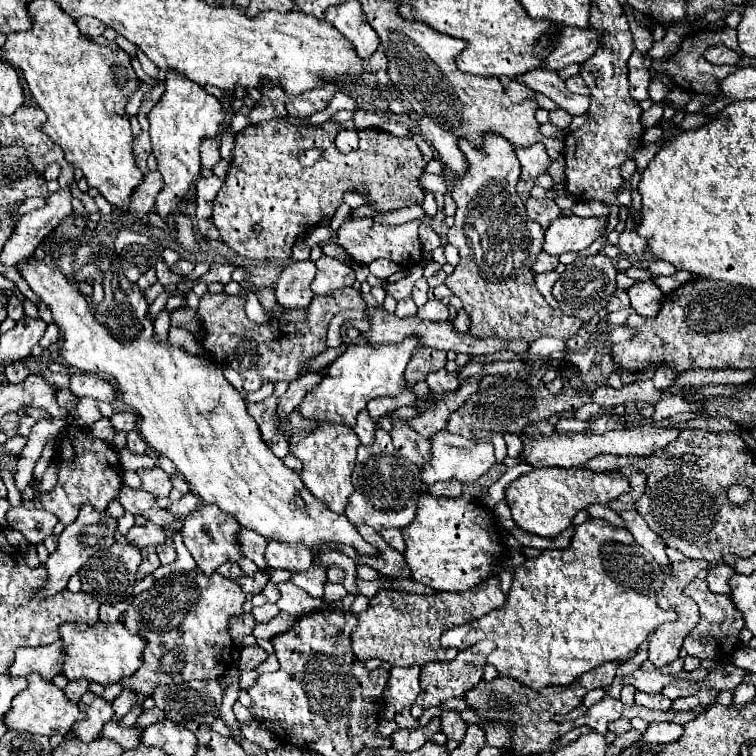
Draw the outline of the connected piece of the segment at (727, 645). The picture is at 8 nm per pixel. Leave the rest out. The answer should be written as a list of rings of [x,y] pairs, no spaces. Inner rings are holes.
[[[695,578],[687,588],[685,594],[689,598],[693,598],[699,606],[701,618],[697,622],[697,626],[691,630],[691,634],[685,638],[683,648],[687,650],[687,654],[697,656],[699,660],[727,660],[729,656],[723,654],[733,654],[739,648],[739,632],[743,628],[743,614],[733,606],[733,600],[729,598],[729,594],[713,594],[711,590],[707,590],[707,582]]]

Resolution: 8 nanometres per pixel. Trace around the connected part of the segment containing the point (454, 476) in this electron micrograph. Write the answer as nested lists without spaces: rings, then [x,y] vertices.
[[[437,432],[433,436],[431,452],[433,452],[433,458],[431,458],[429,464],[423,466],[423,474],[421,474],[425,484],[435,484],[435,482],[443,482],[443,480],[457,480],[461,484],[473,484],[495,464],[493,444],[489,444],[489,442],[469,442],[459,434]]]

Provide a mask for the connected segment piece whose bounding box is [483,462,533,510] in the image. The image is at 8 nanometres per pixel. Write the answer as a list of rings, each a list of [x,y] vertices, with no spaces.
[[[529,462],[517,464],[517,466],[509,468],[509,470],[507,470],[507,472],[489,488],[487,496],[483,496],[483,504],[485,504],[489,510],[493,510],[495,504],[497,504],[499,500],[505,498],[505,488],[507,488],[515,478],[519,478],[519,476],[523,476],[523,474],[529,474],[531,470],[533,470],[533,466],[529,466]]]

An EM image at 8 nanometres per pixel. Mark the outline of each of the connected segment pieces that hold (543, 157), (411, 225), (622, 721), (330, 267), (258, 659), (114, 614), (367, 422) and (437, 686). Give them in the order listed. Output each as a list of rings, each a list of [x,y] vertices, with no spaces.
[[[535,144],[535,146],[529,146],[529,148],[515,148],[517,152],[517,158],[521,162],[521,180],[535,180],[539,178],[541,174],[547,172],[549,164],[551,164],[551,158],[547,156],[543,144]]]
[[[363,216],[363,218],[349,218],[337,230],[337,242],[359,264],[369,264],[375,258],[389,258],[395,264],[403,266],[403,268],[411,268],[411,266],[415,266],[415,264],[419,264],[423,260],[423,256],[421,256],[423,248],[421,248],[419,236],[417,236],[419,224],[421,224],[421,220],[413,220],[413,222],[399,224],[399,226],[383,226],[381,222],[377,222],[373,218],[367,218],[367,216]]]
[[[617,718],[617,720],[613,720],[613,722],[609,722],[609,732],[613,732],[615,736],[621,736],[621,734],[625,734],[625,732],[629,732],[631,730],[631,722],[629,722],[629,718]]]
[[[321,256],[317,262],[317,276],[311,284],[311,290],[315,294],[331,294],[333,290],[339,290],[339,288],[347,288],[347,286],[353,286],[355,282],[355,270],[343,262],[339,262],[337,258],[331,258],[331,256]]]
[[[247,646],[241,650],[241,656],[239,656],[239,668],[243,672],[247,670],[255,670],[259,664],[263,664],[267,658],[267,652],[261,648],[261,646]]]
[[[101,604],[99,614],[101,614],[99,620],[103,620],[103,622],[115,622],[115,620],[121,620],[121,612],[119,612],[115,606],[111,606],[111,604]]]
[[[363,410],[363,412],[357,416],[357,424],[355,424],[355,428],[353,428],[353,430],[355,430],[355,434],[359,436],[361,444],[369,446],[369,444],[373,444],[375,428],[377,428],[377,422],[373,422],[373,420],[371,420],[371,416]]]
[[[481,638],[479,642],[475,642],[475,646],[471,646],[467,650],[458,650],[457,658],[451,662],[429,662],[429,664],[425,664],[421,668],[421,692],[411,706],[411,716],[419,718],[423,714],[423,710],[427,710],[429,706],[439,706],[439,702],[443,702],[443,700],[463,696],[477,682],[481,682],[484,666],[488,663],[487,656],[495,647],[496,644],[493,640]]]

